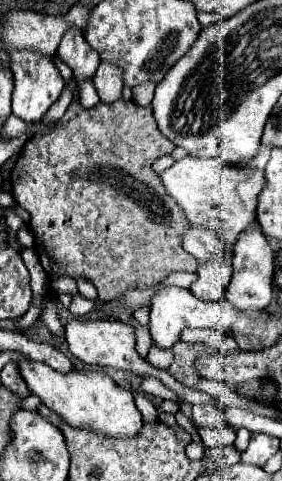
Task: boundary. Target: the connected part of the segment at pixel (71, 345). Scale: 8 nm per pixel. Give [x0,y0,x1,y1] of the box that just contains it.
[64,319,216,405]

